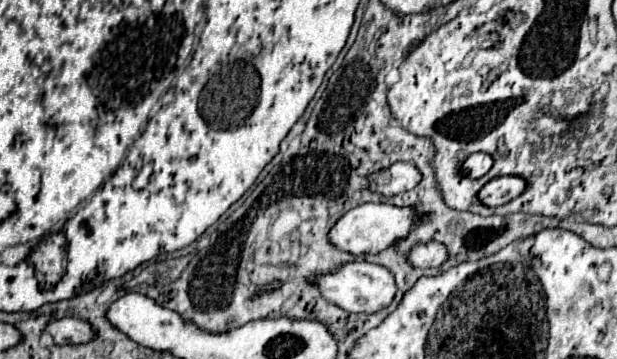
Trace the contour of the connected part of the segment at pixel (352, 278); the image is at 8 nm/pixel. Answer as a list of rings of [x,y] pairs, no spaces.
[[[354,261],[354,263],[346,263],[344,267],[340,267],[336,273],[332,275],[324,275],[318,277],[318,285],[322,295],[336,303],[338,307],[350,311],[350,313],[378,313],[384,307],[388,307],[396,295],[396,279],[394,275],[382,267],[382,265],[374,265],[368,261]]]

